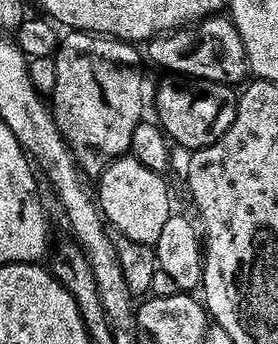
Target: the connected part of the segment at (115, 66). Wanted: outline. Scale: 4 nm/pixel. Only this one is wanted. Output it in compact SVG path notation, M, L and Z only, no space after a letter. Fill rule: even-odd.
M74 30L68 31L66 35L60 39L59 49L55 51L55 65L57 66L57 86L51 91L49 97L49 107L51 110L51 118L56 126L59 127L59 135L75 154L75 163L78 164L79 169L83 171L84 177L97 178L104 170L111 165L117 157L130 153L131 139L133 138L133 130L137 130L139 121L144 119L145 112L143 112L143 72L139 69L139 56L141 60L141 52L139 52L134 43L126 40L115 40L112 36L100 36L93 32L76 32Z

